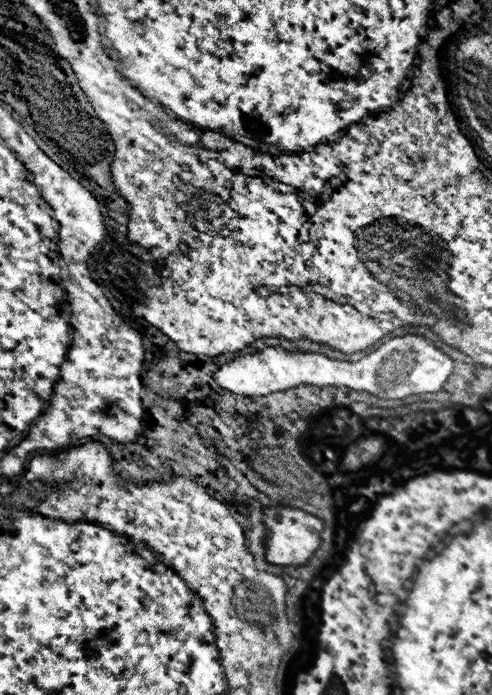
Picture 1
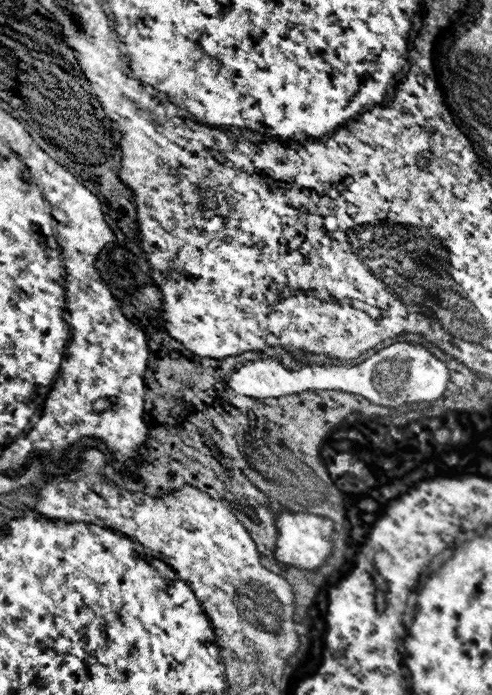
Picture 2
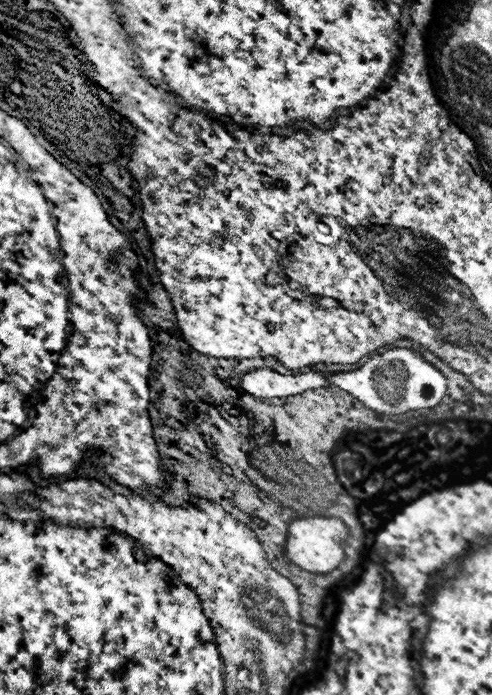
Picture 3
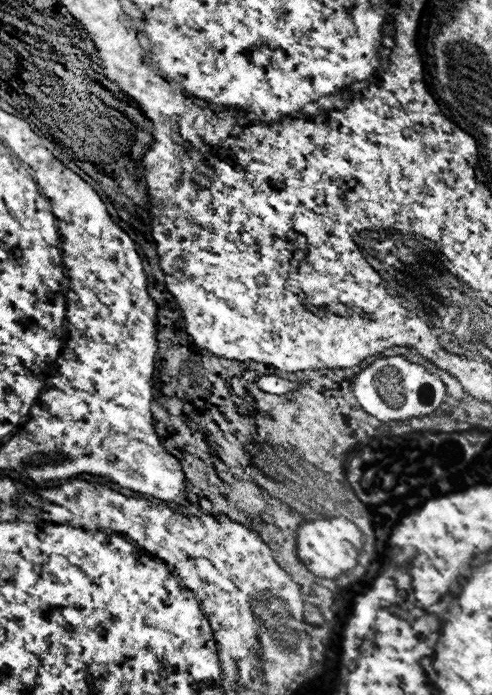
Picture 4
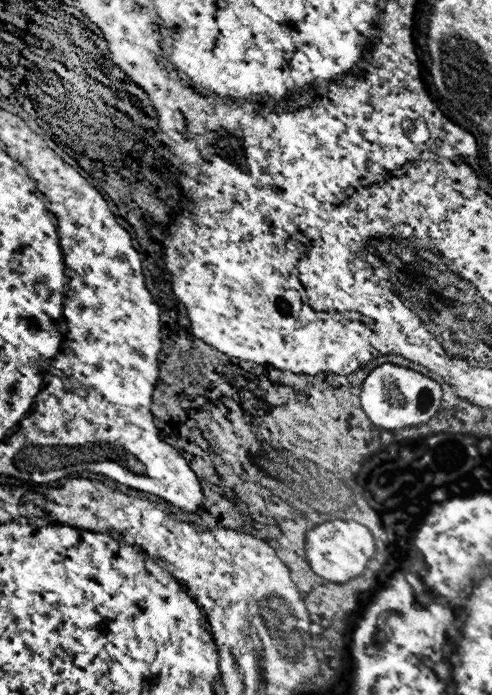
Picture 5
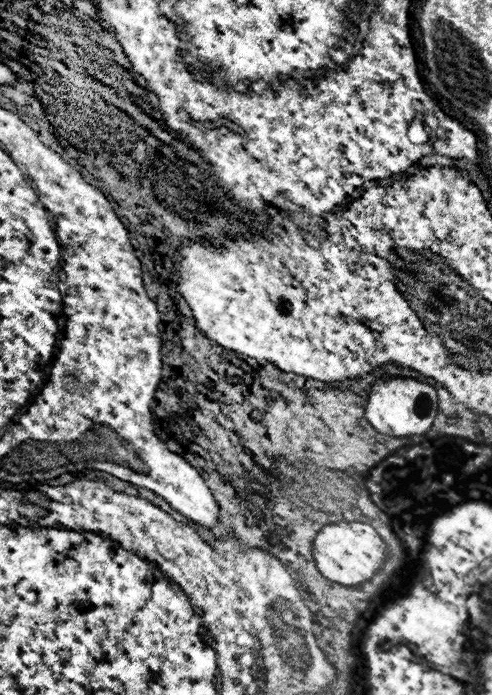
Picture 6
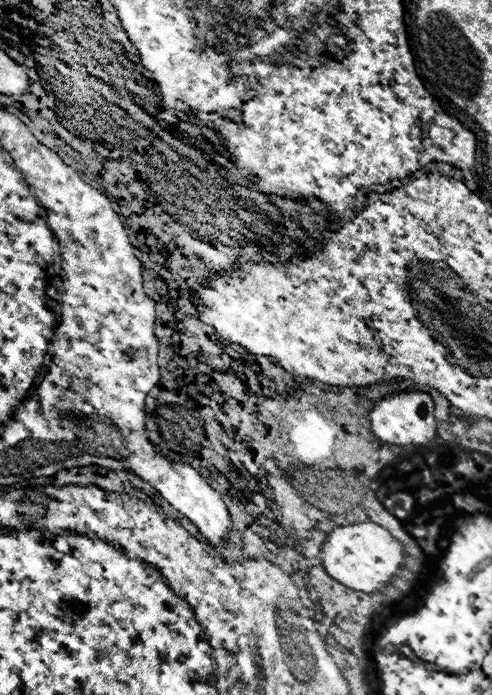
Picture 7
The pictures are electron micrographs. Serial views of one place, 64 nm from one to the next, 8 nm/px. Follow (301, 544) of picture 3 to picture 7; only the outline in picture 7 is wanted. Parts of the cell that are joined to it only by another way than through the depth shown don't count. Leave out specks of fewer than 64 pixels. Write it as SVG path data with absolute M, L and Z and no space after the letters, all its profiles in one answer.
M362 522L336 528L322 546L322 560L326 572L340 584L358 592L372 594L392 582L396 572L406 564L406 552L404 546L394 536L390 536L388 530L374 522Z

